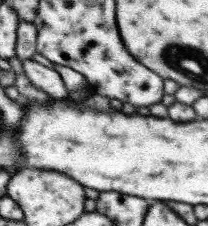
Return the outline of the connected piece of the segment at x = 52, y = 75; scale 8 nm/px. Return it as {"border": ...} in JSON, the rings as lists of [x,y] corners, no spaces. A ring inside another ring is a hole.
{"border":[[[32,59],[22,60],[22,72],[37,89],[44,91],[49,97],[68,98],[67,90],[60,75],[52,68],[47,68]]]}

